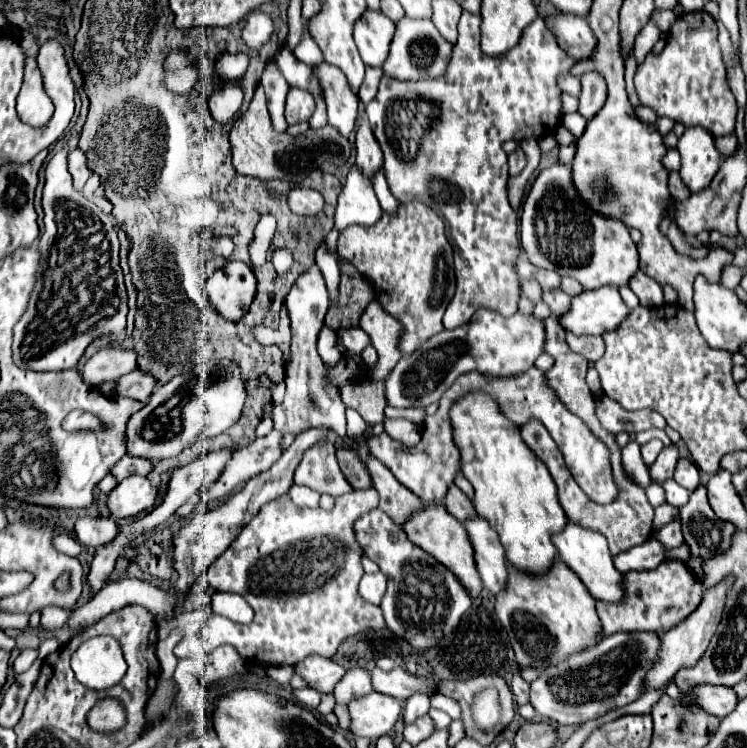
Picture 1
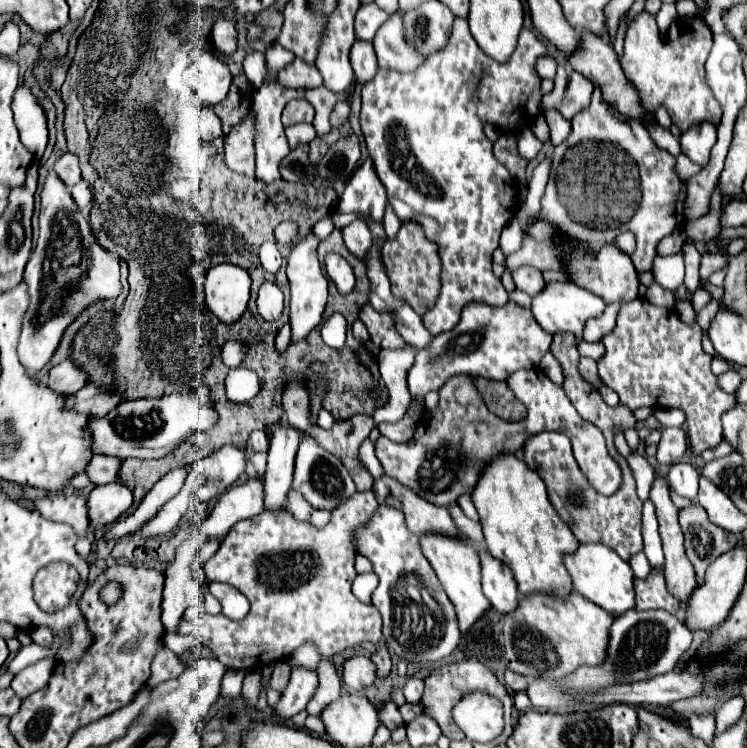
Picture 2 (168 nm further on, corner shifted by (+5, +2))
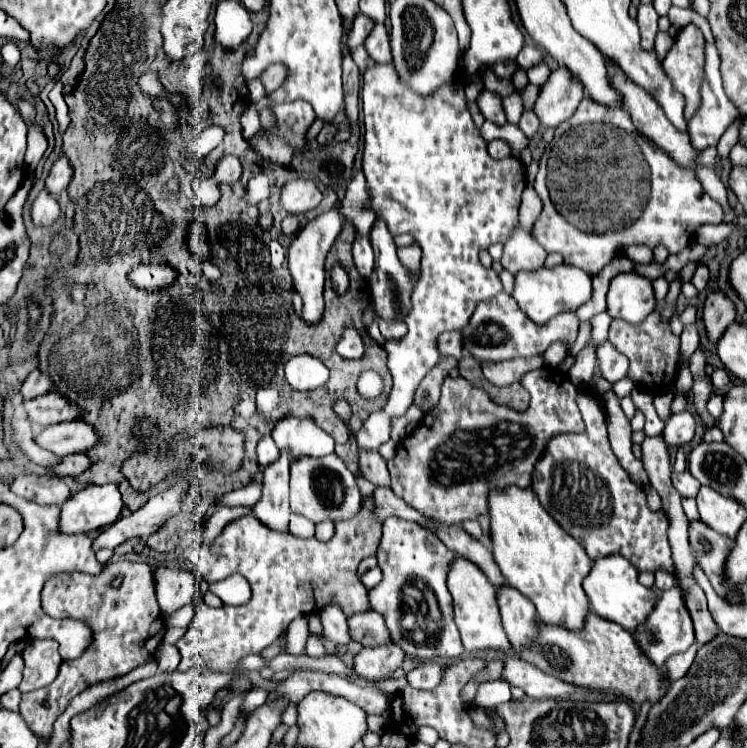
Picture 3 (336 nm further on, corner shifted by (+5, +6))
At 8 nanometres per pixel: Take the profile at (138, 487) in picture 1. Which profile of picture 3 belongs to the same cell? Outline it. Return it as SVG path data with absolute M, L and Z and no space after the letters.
M89 484L61 506L61 530L69 534L103 530L117 522L123 502L115 484Z

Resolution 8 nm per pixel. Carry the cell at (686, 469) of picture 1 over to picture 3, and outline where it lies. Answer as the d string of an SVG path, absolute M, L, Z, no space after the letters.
M683 470L683 472L673 472L673 486L679 490L681 496L697 496L699 492L699 480L689 472L689 470Z

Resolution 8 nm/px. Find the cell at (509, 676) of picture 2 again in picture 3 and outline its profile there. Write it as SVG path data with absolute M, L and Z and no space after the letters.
M505 678L493 680L493 682L483 682L477 690L475 696L479 706L497 706L501 702L511 700L511 684Z

